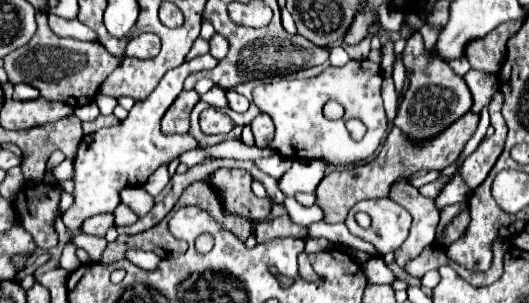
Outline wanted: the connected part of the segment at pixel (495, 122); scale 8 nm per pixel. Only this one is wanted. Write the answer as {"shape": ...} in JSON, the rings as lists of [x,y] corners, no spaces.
{"shape":[[[495,90],[491,104],[489,104],[489,114],[491,114],[491,126],[495,128],[495,134],[491,138],[485,138],[477,150],[473,154],[469,154],[459,170],[461,178],[465,180],[465,184],[473,190],[477,188],[489,174],[489,170],[495,166],[497,158],[503,152],[505,140],[507,140],[507,124],[503,120],[501,114],[503,108],[503,94],[499,90]]]}

